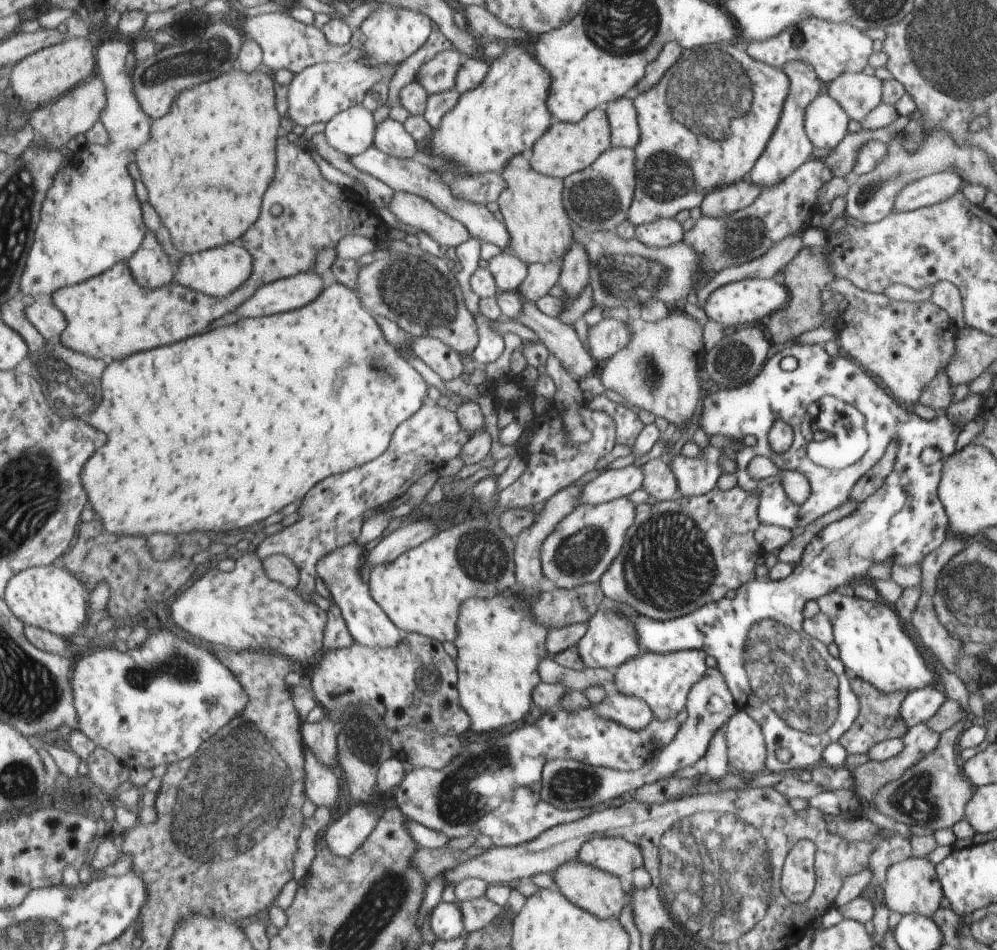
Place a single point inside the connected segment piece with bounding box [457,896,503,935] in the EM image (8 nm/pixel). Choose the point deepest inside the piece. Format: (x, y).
(479, 913)

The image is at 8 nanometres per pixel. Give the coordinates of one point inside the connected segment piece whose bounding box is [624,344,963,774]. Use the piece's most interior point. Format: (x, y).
(757, 637)

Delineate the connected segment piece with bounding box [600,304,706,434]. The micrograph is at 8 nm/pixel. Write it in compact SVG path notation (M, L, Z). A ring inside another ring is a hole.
M641 304L628 307L626 326L632 334L632 342L600 365L600 380L606 390L616 392L638 409L672 422L682 434L690 434L684 430L684 422L694 414L700 398L698 354L706 352L702 325L696 324L696 320L681 309L673 310L656 322L645 321L640 317L641 307Z

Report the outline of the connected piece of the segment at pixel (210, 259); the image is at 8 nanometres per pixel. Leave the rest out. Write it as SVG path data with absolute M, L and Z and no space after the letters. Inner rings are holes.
M239 241L198 254L185 255L176 274L176 281L213 297L226 298L246 284L254 273L254 255Z

